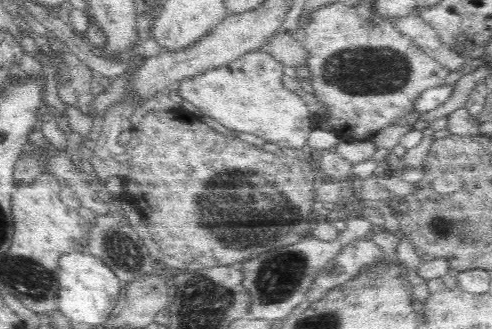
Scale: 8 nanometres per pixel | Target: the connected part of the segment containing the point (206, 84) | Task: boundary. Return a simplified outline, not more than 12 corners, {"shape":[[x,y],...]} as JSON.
{"shape":[[261,48],[182,78],[182,100],[292,153],[314,115]]}

